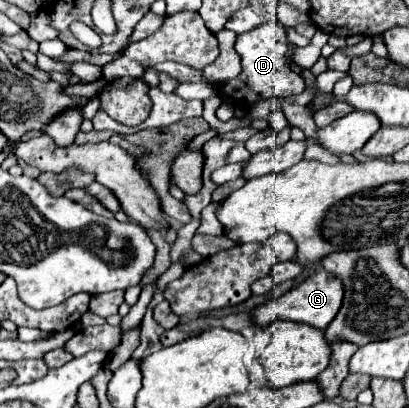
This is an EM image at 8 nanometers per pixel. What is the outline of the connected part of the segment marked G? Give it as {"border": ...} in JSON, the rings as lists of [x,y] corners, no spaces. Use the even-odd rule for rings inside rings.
{"border":[[[319,270],[319,272],[311,274],[299,286],[289,290],[287,294],[283,294],[281,298],[269,300],[263,306],[253,308],[253,326],[267,328],[271,322],[275,322],[279,318],[279,320],[289,320],[289,322],[303,322],[303,324],[309,324],[313,328],[325,330],[331,324],[331,320],[337,316],[337,312],[341,308],[341,300],[343,300],[341,280],[337,280],[327,270]]]}

